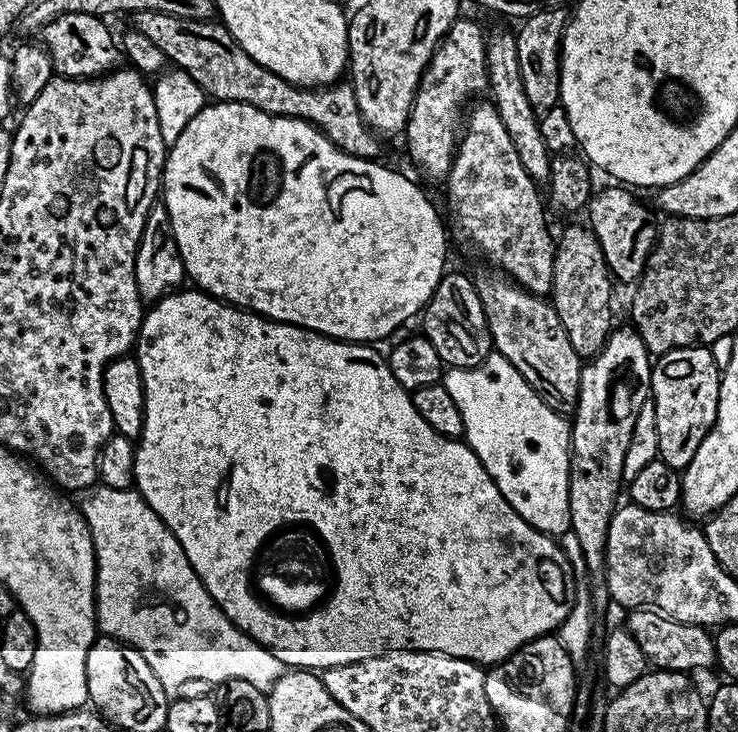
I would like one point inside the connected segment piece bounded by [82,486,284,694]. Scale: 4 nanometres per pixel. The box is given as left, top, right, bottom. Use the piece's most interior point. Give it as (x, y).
(148, 596)

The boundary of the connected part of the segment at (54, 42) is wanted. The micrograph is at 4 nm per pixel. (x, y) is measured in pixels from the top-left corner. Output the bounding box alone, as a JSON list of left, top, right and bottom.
[42,14,122,80]

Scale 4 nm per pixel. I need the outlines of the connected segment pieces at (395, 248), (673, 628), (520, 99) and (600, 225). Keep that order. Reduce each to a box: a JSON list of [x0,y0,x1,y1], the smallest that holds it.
[[162,100,448,342],[627,608,716,674],[486,31,552,182],[586,186,658,281]]

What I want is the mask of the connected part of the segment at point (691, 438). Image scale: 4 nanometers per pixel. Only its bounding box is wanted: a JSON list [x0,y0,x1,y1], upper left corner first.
[650,346,721,470]

